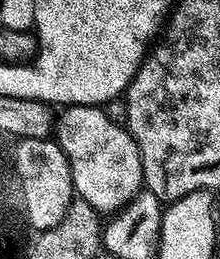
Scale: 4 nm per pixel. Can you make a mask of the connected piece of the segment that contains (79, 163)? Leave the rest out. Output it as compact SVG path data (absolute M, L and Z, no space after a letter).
M71 104L61 109L56 120L56 139L70 163L75 193L100 214L114 214L126 207L133 196L143 191L142 159L129 128L112 122L108 114L92 104Z

